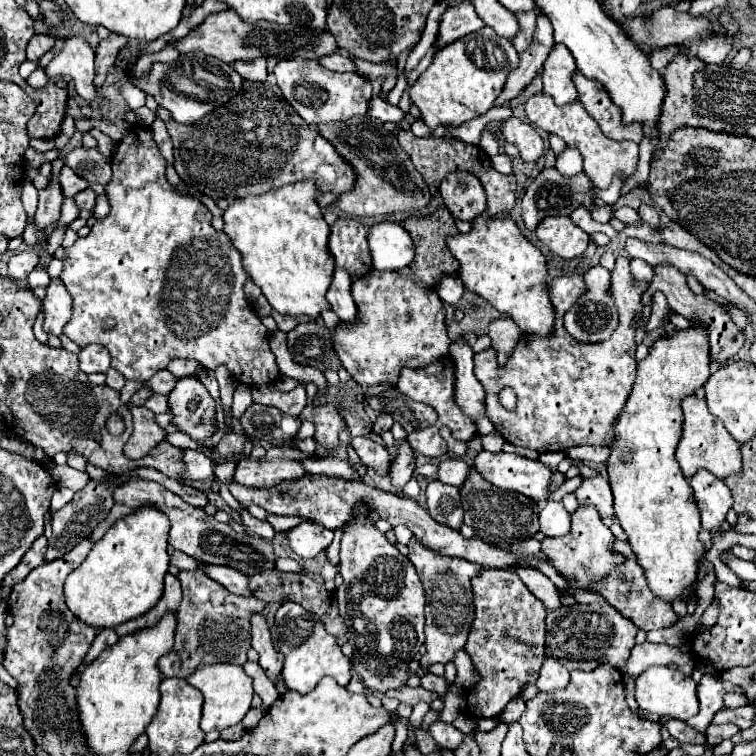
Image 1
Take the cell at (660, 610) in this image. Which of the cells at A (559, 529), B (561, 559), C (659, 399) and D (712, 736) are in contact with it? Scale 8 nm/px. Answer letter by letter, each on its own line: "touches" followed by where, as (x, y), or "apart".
A: apart
B: touches (612, 568)
C: touches (644, 576)
D: apart

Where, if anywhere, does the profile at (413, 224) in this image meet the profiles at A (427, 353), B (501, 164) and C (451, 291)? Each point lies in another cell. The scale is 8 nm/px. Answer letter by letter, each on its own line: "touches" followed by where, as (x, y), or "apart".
A: touches (422, 284)
B: apart
C: touches (442, 276)

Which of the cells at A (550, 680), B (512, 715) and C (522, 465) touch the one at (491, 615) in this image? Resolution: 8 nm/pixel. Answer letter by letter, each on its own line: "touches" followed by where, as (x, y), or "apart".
A: touches (539, 669)
B: touches (506, 704)
C: apart

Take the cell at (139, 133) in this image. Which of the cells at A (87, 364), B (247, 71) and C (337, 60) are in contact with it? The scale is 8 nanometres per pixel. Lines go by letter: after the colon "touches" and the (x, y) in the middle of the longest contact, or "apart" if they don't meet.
A: touches (104, 347)
B: apart
C: apart

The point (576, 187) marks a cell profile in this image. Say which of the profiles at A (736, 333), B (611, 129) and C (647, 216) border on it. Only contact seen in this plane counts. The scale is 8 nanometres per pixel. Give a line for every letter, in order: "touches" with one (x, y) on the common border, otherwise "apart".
A: apart
B: apart
C: apart

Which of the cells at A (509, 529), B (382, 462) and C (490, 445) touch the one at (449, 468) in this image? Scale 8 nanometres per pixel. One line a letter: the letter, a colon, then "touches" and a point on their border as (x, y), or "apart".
A: touches (465, 477)
B: apart
C: apart

